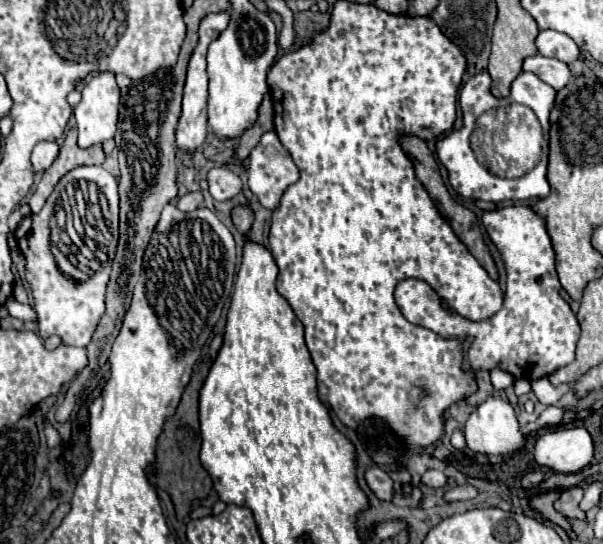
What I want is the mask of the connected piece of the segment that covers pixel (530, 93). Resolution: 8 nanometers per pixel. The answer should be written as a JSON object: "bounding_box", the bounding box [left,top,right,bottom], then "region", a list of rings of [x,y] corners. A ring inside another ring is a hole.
{"bounding_box":[508,72,556,134],"region":[[[522,72],[512,84],[508,102],[520,102],[520,104],[530,106],[538,114],[544,134],[548,134],[548,130],[550,130],[548,114],[554,104],[554,96],[556,96],[556,90],[552,86],[548,86],[546,82],[542,82],[538,76],[534,76],[530,72]]]}

